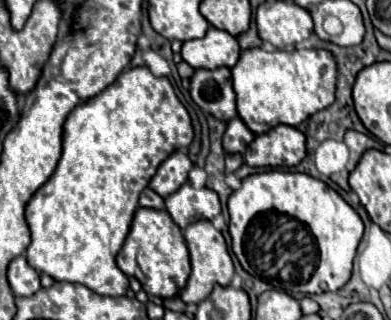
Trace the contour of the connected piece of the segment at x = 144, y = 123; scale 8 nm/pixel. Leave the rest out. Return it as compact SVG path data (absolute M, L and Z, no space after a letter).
M132 66L124 70L114 84L76 106L64 124L62 158L52 178L26 206L26 220L32 232L32 242L26 250L28 264L54 280L84 284L102 296L122 296L128 290L128 276L116 266L116 254L130 232L138 210L138 196L168 154L188 148L192 140L194 128L188 110L174 94L170 80L166 76L154 76L148 66Z

